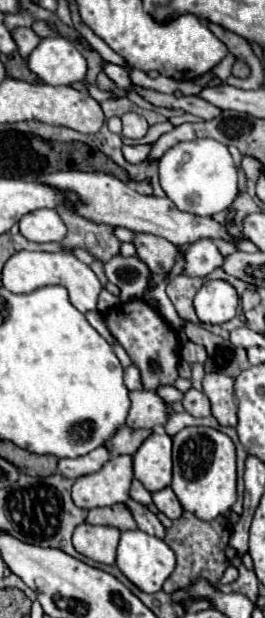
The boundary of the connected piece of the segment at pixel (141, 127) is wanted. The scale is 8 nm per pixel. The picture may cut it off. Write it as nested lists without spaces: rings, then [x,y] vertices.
[[[125,114],[121,118],[121,122],[123,122],[123,136],[125,138],[141,140],[147,134],[147,130],[149,130],[147,120],[143,116],[139,116],[139,114]]]

